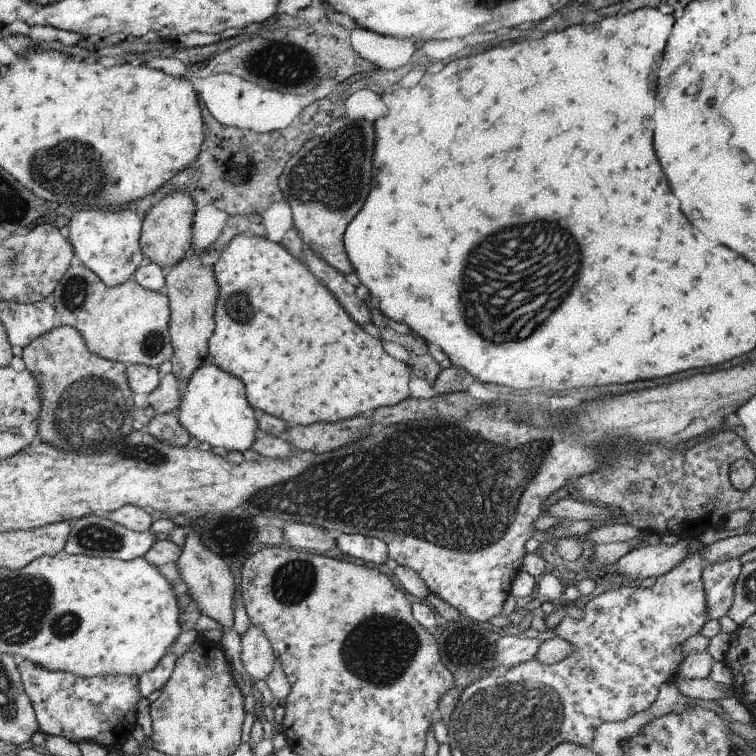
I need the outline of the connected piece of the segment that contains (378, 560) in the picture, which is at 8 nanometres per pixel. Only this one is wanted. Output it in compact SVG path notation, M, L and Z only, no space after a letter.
M335 534L335 548L345 556L371 562L371 564L385 564L387 546L379 538L369 536L351 536L351 534Z

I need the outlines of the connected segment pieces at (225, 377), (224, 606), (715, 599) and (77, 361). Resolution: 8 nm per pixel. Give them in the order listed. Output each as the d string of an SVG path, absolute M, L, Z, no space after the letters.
M201 364L197 370L193 370L193 374L187 378L185 392L175 414L179 416L179 422L189 432L189 436L199 440L201 448L211 448L219 454L225 454L227 450L243 452L251 448L255 442L253 430L259 428L253 416L253 408L247 402L243 382L237 376L221 370L217 364Z
M195 532L187 534L187 540L181 548L181 556L175 564L177 564L179 578L187 586L187 596L191 598L191 602L195 602L195 608L199 610L199 614L203 614L215 622L235 620L235 616L233 616L235 586L233 586L233 576L231 576L229 564L223 558L219 558L217 554L213 554L211 550L207 550Z
M739 558L703 564L701 582L705 590L705 606L709 620L719 620L721 616L727 616L735 598L735 580L741 574L741 566L743 564Z
M55 324L53 330L45 332L37 340L31 340L23 348L23 362L25 370L29 370L41 386L41 414L39 414L39 428L37 428L37 440L43 444L53 444L61 450L73 450L77 442L103 442L105 438L121 438L131 432L133 418L137 416L137 410L133 406L133 392L127 382L127 366L121 362L105 360L93 352L87 350L87 344L77 328Z

